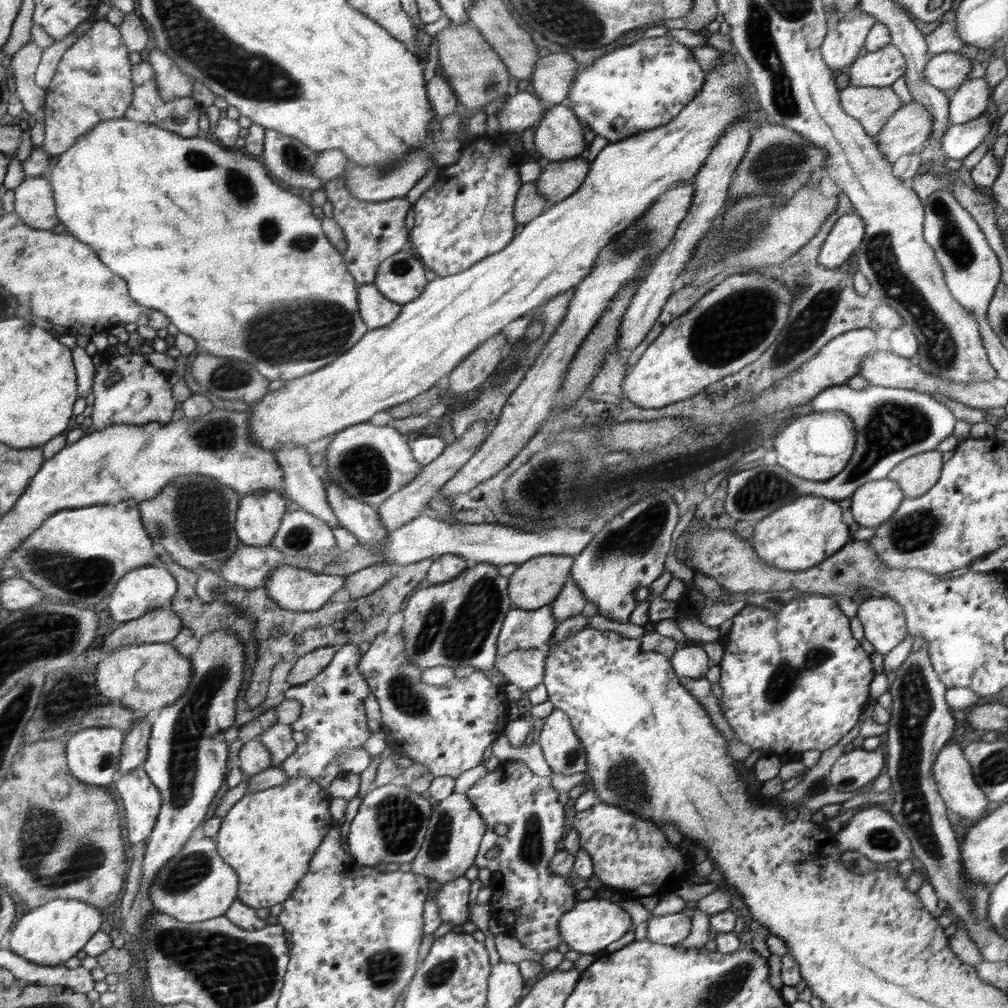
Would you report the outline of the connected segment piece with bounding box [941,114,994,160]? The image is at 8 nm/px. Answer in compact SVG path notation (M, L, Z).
M985 114L972 121L948 127L941 140L944 154L949 160L963 160L986 138L990 128L994 128L994 124Z

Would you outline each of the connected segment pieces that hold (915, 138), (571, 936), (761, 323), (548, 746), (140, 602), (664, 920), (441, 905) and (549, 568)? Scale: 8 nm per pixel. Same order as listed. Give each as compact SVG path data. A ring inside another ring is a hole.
M912 101L902 106L876 134L875 142L892 163L904 154L921 153L932 130L932 115L923 104Z
M592 898L579 902L575 908L568 910L559 922L560 936L570 947L570 951L578 951L584 955L592 955L592 952L602 952L608 944L614 940L620 940L630 930L630 914L624 912L620 906L601 898Z
M768 270L727 274L720 284L710 286L700 300L671 324L667 324L659 337L631 364L625 380L622 381L624 396L642 408L662 408L692 398L713 382L751 365L784 328L793 300L795 298L789 288L772 277L772 272Z
M555 709L546 717L546 722L540 732L539 745L546 762L554 774L576 774L587 769L587 751L574 730L566 711Z
M161 564L144 566L140 570L134 570L134 572L124 576L116 587L116 592L112 594L109 604L109 608L112 610L111 616L114 620L127 623L160 610L170 604L172 598L178 592L178 586L180 584L176 582L176 576Z
M685 910L658 918L650 917L647 922L646 940L656 944L680 945L680 940L690 934L690 916Z
M461 876L452 882L441 884L436 892L434 902L438 904L438 916L442 924L468 926L471 881Z
M544 554L518 565L509 577L512 602L524 610L550 605L565 588L574 563L570 555Z

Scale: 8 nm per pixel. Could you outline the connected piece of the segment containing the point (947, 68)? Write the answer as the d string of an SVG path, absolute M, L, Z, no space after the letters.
M945 52L930 57L922 76L931 86L947 92L965 83L972 67L968 57Z

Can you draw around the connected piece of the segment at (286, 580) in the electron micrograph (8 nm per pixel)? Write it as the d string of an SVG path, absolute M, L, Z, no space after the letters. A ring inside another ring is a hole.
M280 563L264 588L282 608L294 611L320 610L345 586L345 577L316 574Z

